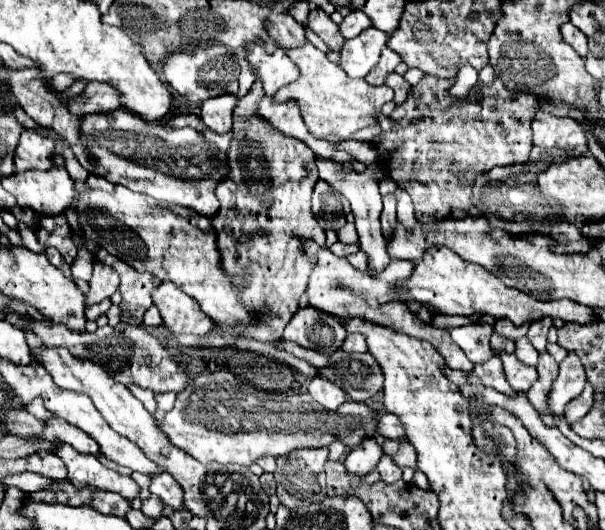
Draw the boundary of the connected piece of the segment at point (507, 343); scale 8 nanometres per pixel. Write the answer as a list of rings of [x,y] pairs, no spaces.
[[[494,333],[490,343],[492,343],[494,351],[498,351],[498,353],[514,353],[514,341],[512,341],[512,339],[502,337],[500,333]]]

